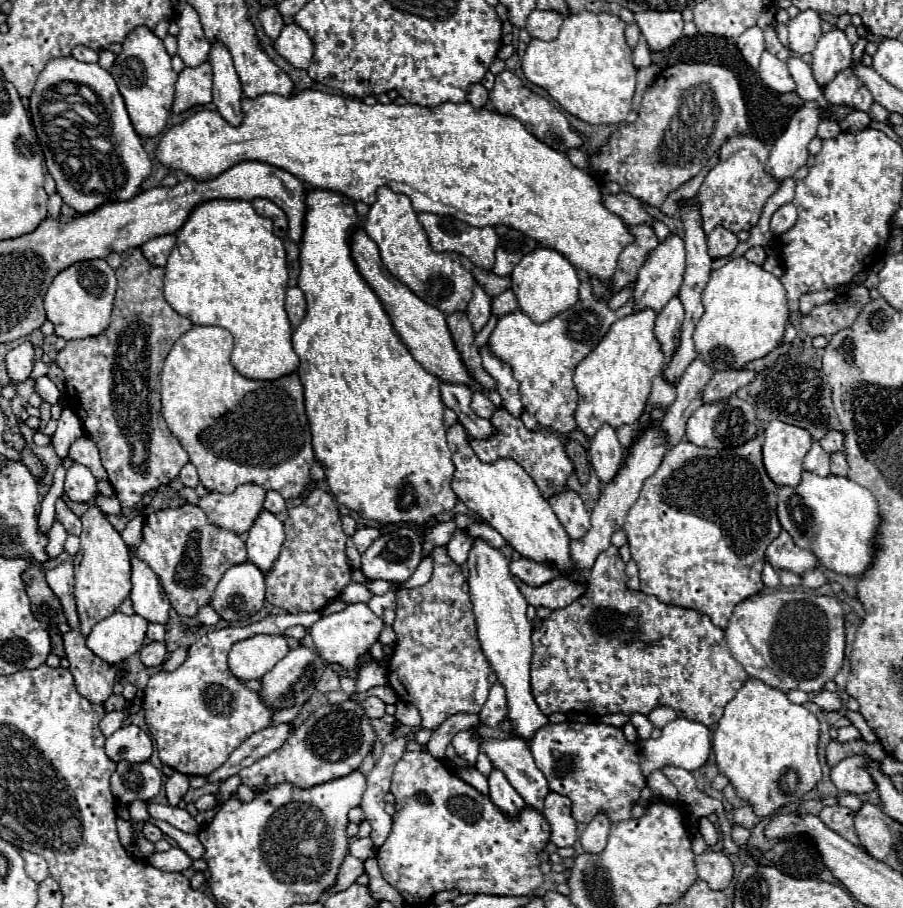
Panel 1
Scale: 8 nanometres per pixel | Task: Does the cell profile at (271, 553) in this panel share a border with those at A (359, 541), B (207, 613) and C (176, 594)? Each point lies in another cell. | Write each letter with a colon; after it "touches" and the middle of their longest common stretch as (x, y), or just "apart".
A: apart
B: apart
C: touches (246, 551)

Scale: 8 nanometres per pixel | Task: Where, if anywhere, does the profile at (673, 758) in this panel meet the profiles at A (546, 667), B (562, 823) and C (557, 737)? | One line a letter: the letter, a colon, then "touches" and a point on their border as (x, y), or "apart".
A: touches (695, 721)
B: apart
C: touches (640, 760)

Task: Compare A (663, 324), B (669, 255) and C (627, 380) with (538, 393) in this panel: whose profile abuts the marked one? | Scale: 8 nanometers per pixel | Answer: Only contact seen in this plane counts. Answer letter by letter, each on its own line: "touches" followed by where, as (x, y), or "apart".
A: apart
B: touches (633, 305)
C: touches (585, 357)

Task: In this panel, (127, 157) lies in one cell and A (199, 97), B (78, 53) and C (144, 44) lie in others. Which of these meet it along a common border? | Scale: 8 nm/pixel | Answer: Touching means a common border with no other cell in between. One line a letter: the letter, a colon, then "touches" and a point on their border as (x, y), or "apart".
A: apart
B: touches (82, 61)
C: touches (124, 104)

